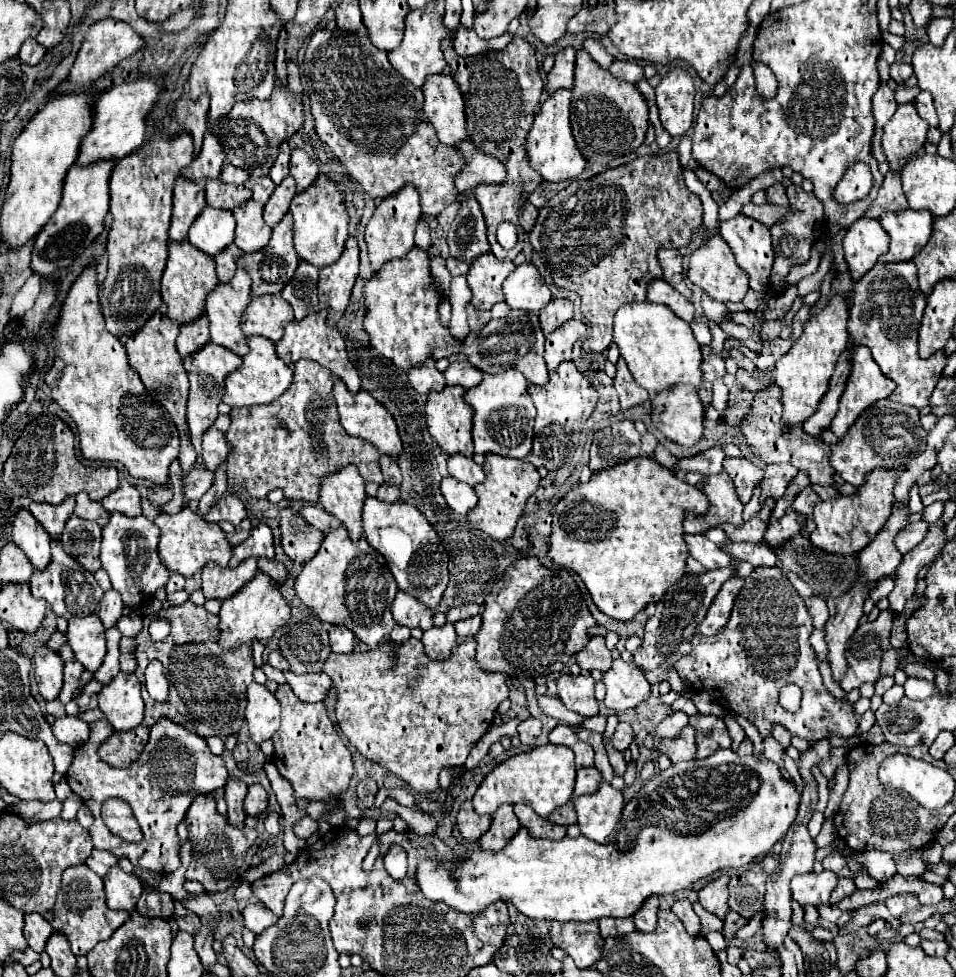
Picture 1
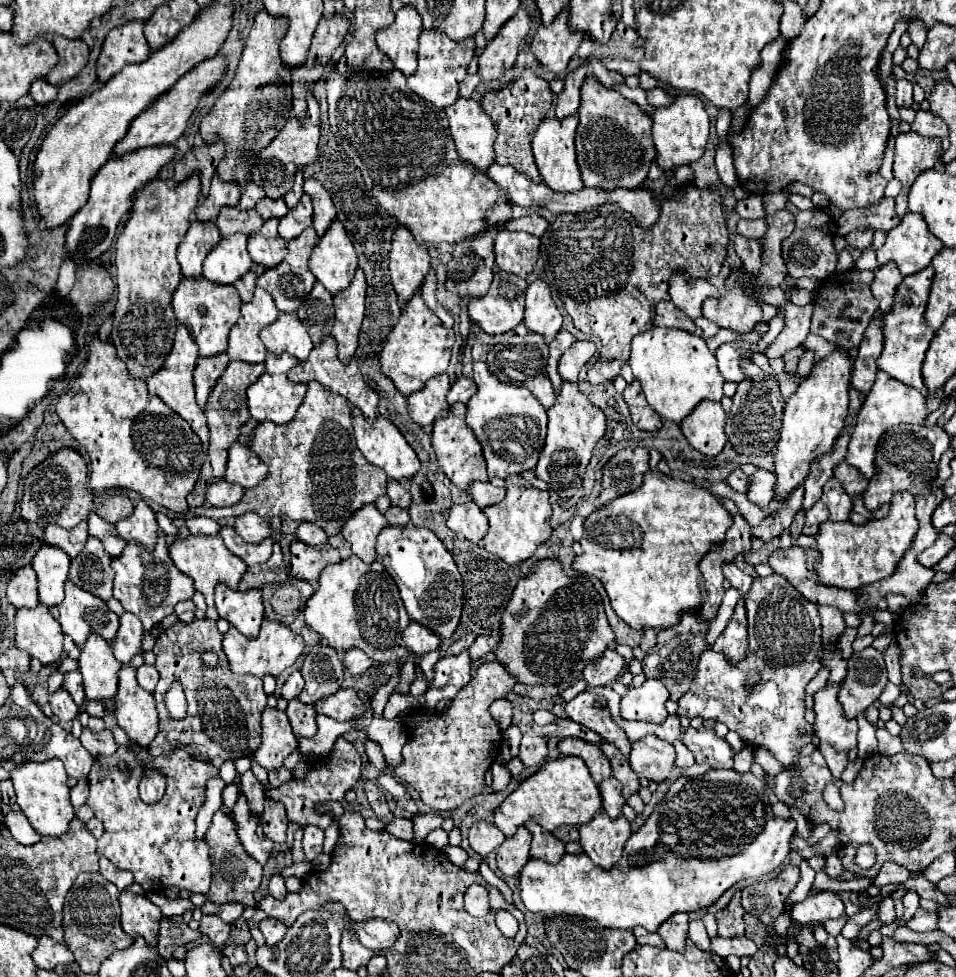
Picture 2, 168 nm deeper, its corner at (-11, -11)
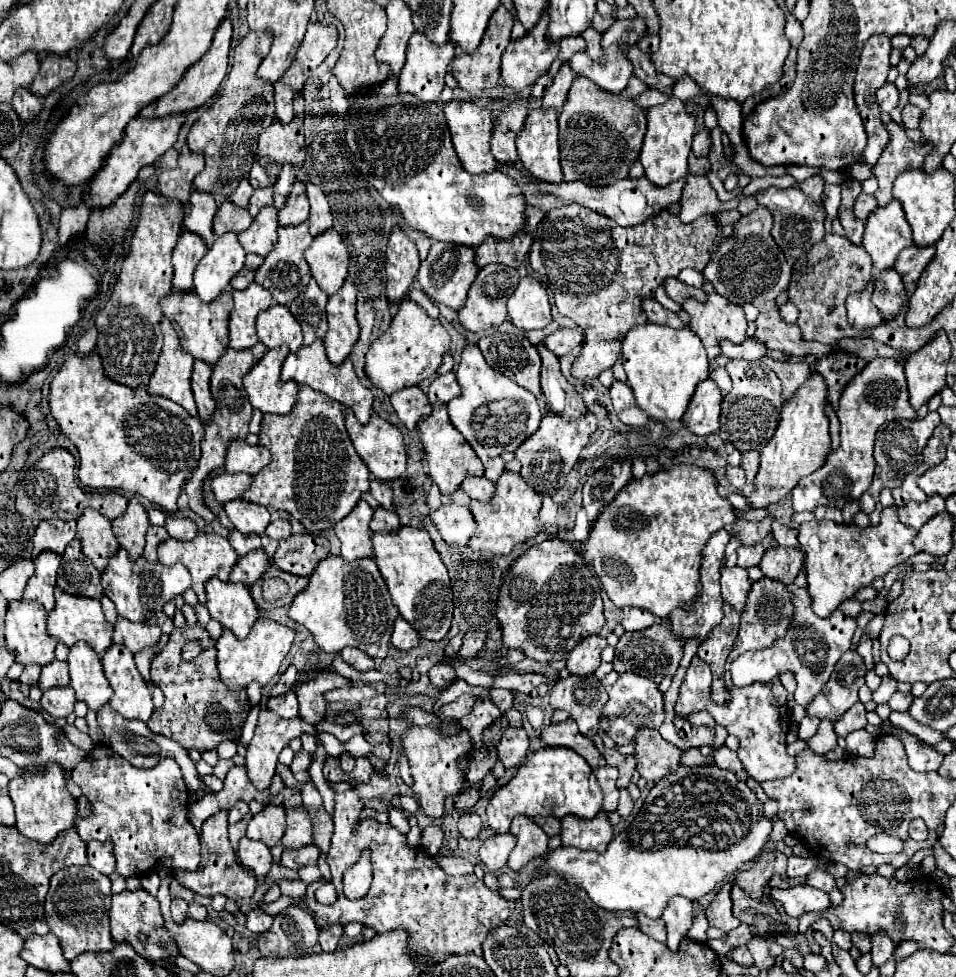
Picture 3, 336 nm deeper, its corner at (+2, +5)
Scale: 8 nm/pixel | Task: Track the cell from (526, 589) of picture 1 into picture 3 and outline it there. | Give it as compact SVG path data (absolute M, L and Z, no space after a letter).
M559 538L545 540L525 550L509 568L497 602L497 618L501 622L505 648L517 648L525 652L527 658L543 664L563 660L583 638L597 634L605 626L599 580L571 542Z

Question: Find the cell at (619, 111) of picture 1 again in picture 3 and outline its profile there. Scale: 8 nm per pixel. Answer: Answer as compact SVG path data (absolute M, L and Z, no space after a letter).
M577 76L569 90L565 108L559 114L563 180L585 180L585 184L605 186L627 178L633 162L641 152L645 128L645 110L639 108L629 96L605 92L589 78Z

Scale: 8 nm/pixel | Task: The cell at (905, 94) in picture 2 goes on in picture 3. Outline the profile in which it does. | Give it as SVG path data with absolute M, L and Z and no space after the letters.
M885 82L879 90L877 90L877 104L881 106L883 112L891 112L899 102L899 92L895 88L895 84Z

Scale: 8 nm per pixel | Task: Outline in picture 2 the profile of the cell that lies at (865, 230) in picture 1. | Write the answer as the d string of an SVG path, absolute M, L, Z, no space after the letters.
M884 264L874 270L874 282L872 282L870 290L872 290L874 298L880 302L882 312L888 312L892 308L892 296L902 278L904 276L898 272L898 268L894 264Z

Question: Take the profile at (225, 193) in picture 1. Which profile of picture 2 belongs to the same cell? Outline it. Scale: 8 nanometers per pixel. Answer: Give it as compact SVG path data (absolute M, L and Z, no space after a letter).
M222 208L222 212L218 214L218 228L222 236L232 236L236 232L240 234L252 234L258 232L262 228L262 218L258 216L258 212L254 208L250 210L240 210L240 208Z

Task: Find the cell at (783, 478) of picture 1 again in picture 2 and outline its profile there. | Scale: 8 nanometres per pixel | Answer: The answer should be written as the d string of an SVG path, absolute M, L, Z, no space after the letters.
M794 488L794 492L786 496L786 500L778 500L776 510L770 512L760 526L752 528L752 536L758 536L764 542L768 542L770 538L782 534L782 530L790 528L792 516L802 508L802 496L804 496L804 488Z

